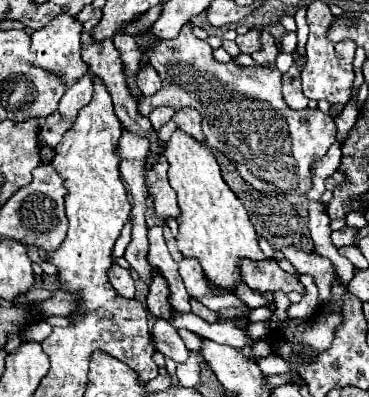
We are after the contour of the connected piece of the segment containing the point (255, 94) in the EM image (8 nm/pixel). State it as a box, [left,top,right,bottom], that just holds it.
[138,25,336,251]

